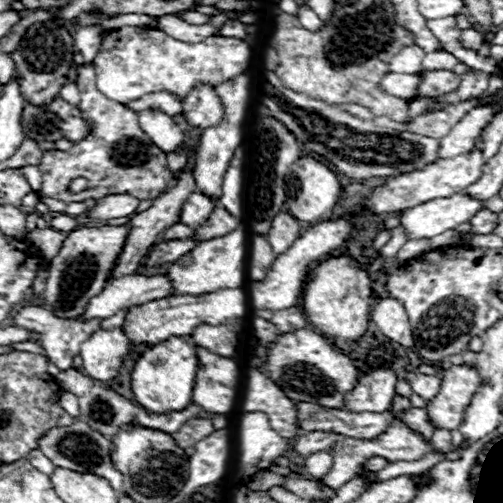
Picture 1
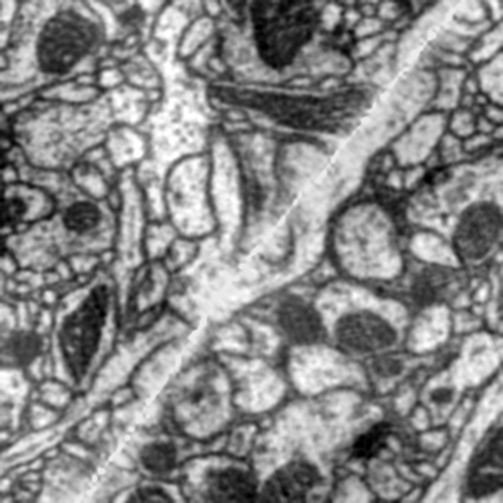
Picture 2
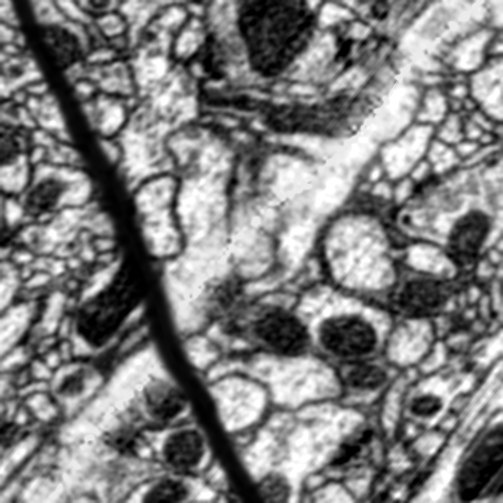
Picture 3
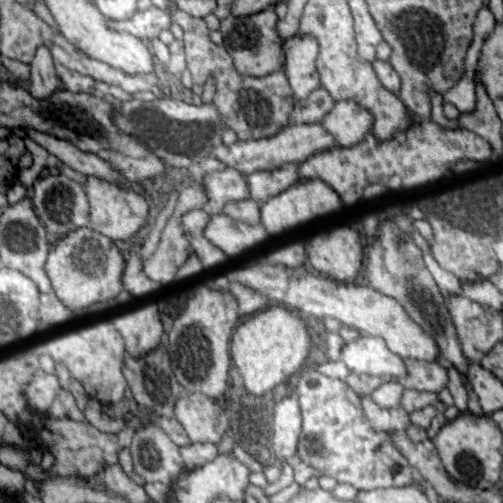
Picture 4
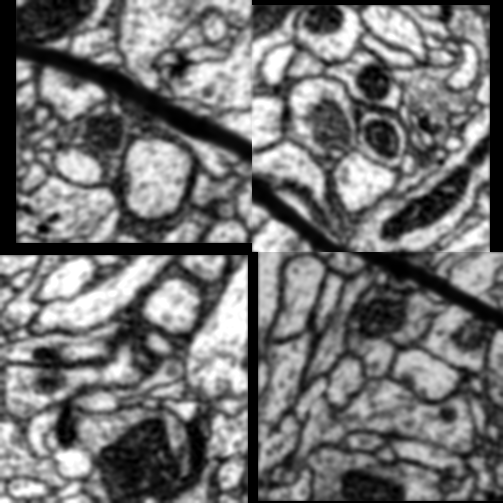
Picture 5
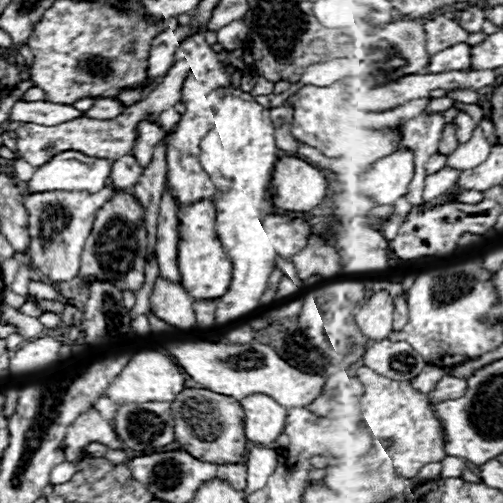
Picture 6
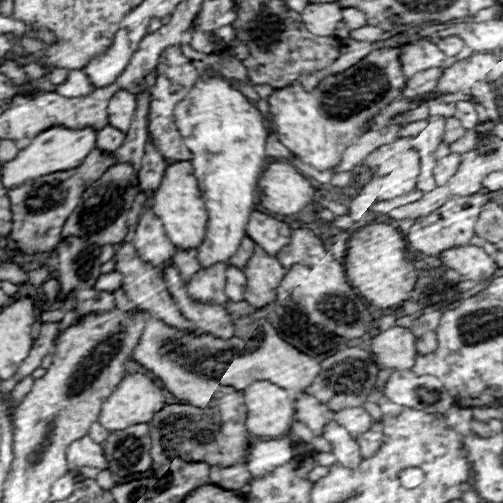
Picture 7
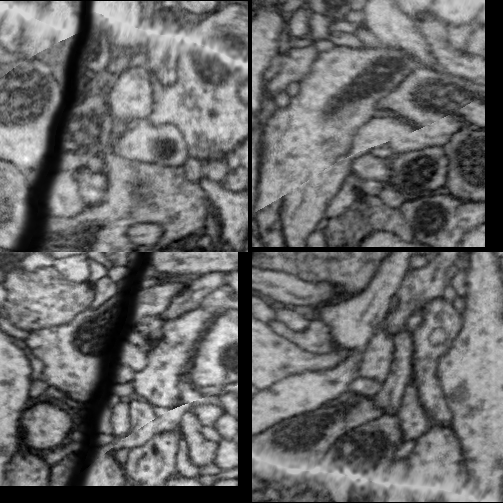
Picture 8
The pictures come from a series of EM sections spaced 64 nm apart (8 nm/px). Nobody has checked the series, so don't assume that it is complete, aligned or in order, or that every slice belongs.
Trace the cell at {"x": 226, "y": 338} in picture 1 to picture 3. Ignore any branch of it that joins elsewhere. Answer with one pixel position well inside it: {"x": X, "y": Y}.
{"x": 198, "y": 353}

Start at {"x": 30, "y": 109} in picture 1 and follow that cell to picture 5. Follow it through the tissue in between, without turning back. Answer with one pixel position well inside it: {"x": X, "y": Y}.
{"x": 461, "y": 333}

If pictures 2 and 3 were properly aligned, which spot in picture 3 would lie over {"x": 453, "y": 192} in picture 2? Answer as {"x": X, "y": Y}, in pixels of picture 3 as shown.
{"x": 447, "y": 196}

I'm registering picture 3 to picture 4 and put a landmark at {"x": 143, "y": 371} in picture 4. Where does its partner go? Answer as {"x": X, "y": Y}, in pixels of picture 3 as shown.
{"x": 344, "y": 388}

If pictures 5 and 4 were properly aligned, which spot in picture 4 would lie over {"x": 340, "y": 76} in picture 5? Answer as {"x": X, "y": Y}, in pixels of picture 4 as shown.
{"x": 34, "y": 271}

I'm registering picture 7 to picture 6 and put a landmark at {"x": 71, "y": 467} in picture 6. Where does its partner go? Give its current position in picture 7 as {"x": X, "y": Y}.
{"x": 67, "y": 486}

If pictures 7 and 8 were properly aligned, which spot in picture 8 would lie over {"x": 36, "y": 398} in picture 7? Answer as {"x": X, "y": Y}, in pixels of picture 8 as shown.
{"x": 276, "y": 132}

